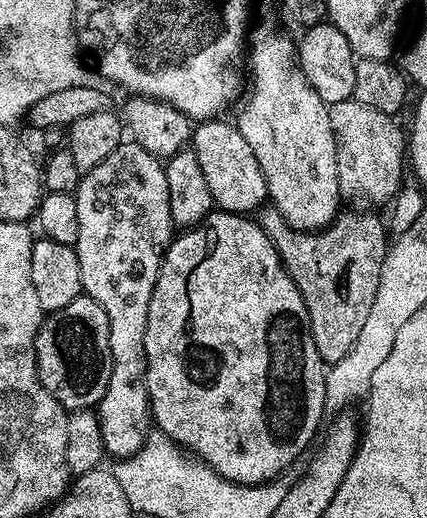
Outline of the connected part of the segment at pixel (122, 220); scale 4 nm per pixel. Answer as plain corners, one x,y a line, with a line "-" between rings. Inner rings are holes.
129,139
117,145
115,151
111,151
111,155
107,155
107,159
103,159
103,163
99,163
99,167
91,167
82,172
81,182
76,187
75,196
77,198
77,206
79,207
79,239
75,248
79,255
81,287
84,296
95,299
95,303
99,303
99,307
103,307
103,311
107,311
109,342
111,343
111,383
107,387
103,399
95,406
95,412
99,419
99,427
103,433
106,454
110,458
113,456
113,459
120,459
130,457
133,453
137,453
143,447
145,437
148,436
151,430
149,396
147,395
147,387
145,386
145,328
147,327
147,311
149,310
151,295
157,282
157,276
161,270
161,261
165,258
165,250
168,249
169,242
175,236
175,226
171,219
171,207
167,203
167,175
165,174
165,166
158,158
149,154
143,146

